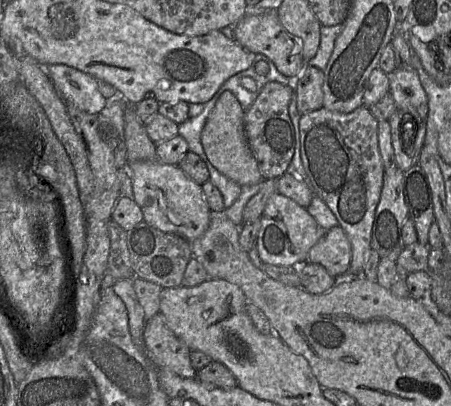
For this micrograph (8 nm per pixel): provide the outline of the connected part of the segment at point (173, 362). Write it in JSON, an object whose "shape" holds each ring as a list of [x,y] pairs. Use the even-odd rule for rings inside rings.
{"shape":[[[160,312],[145,324],[144,350],[156,367],[166,368],[183,378],[197,377],[197,370],[191,365],[191,349],[167,326],[164,316]]]}

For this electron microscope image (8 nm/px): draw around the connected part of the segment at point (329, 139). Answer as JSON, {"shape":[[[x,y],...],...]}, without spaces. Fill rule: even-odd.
{"shape":[[[365,105],[350,113],[321,107],[300,117],[301,158],[308,184],[325,201],[347,234],[352,249],[349,271],[357,274],[362,274],[372,249],[374,216],[383,186],[378,122]]]}

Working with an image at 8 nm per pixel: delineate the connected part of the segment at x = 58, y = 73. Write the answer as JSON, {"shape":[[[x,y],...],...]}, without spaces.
{"shape":[[[48,64],[42,66],[45,67],[55,90],[65,104],[74,105],[89,114],[100,113],[106,106],[108,99],[100,93],[93,76],[66,64]]]}

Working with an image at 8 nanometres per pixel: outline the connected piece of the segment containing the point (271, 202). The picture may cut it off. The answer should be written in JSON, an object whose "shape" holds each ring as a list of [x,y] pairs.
{"shape":[[[277,192],[268,199],[260,223],[255,243],[259,257],[264,263],[277,266],[306,262],[310,249],[325,233],[307,208]]]}

